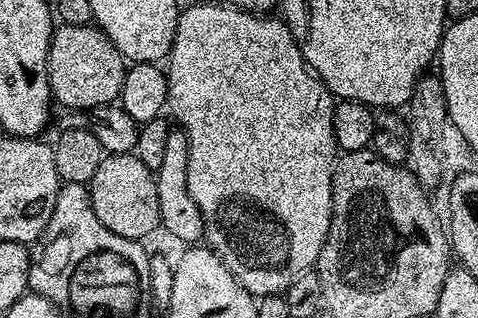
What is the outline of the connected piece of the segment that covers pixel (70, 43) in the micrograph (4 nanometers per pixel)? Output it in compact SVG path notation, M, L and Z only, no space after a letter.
M58 25L53 32L47 56L49 93L73 110L88 112L97 106L116 103L121 96L127 59L115 48L113 41L96 25Z

